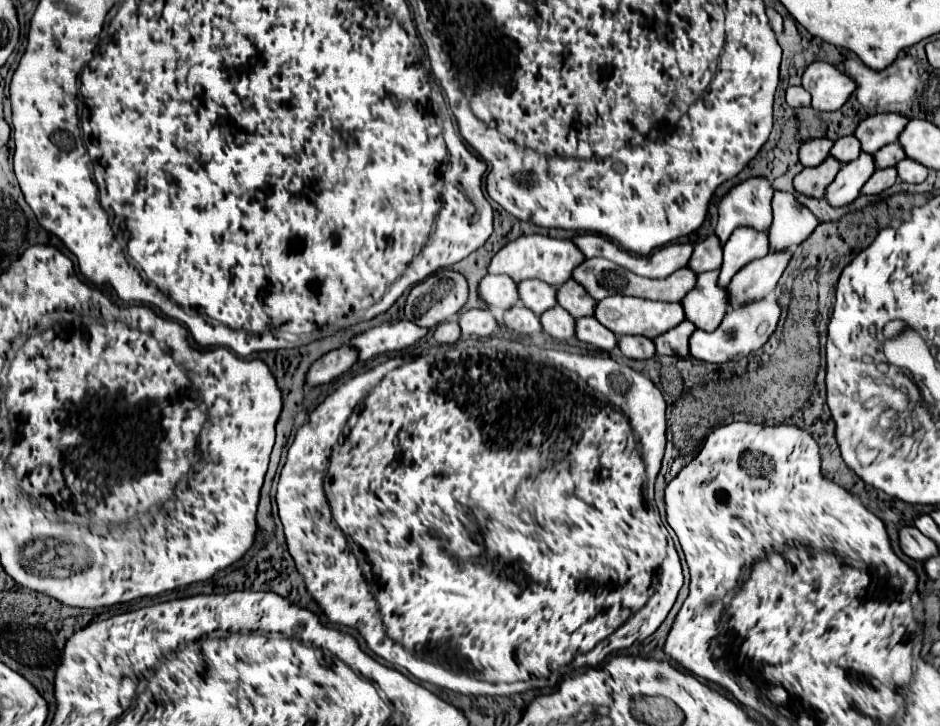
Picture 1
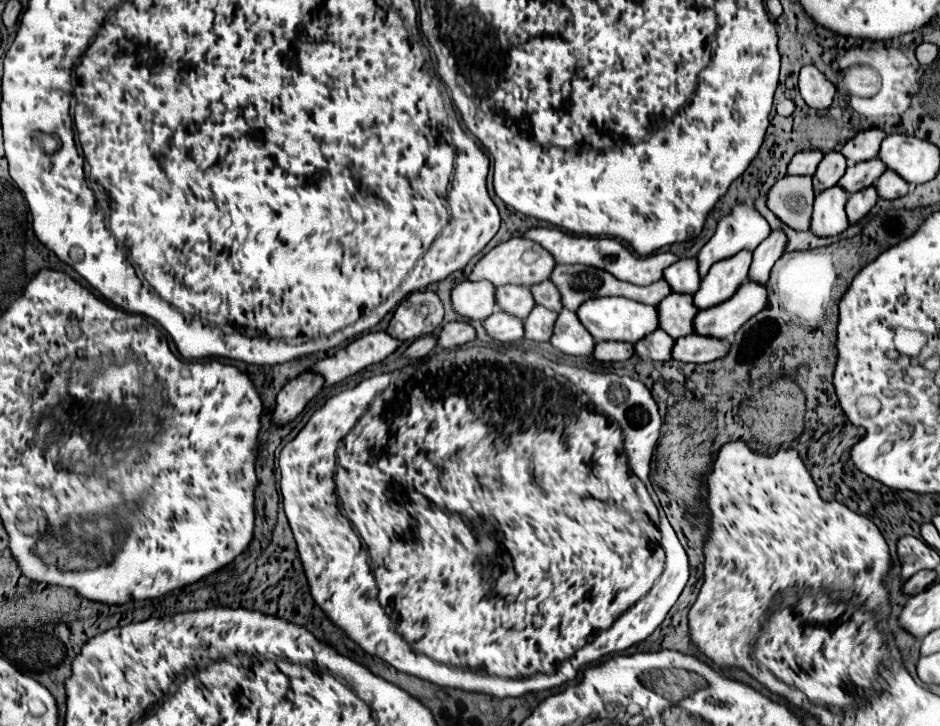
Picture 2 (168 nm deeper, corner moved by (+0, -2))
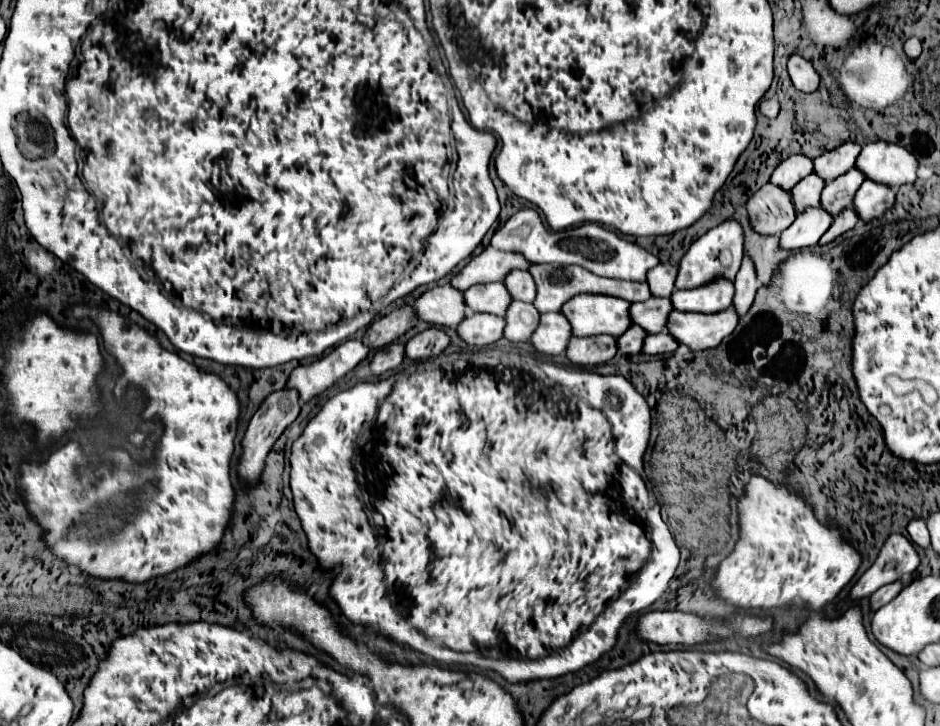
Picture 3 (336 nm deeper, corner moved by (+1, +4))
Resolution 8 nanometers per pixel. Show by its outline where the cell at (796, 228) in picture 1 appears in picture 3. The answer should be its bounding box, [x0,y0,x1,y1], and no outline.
[733,256,759,316]

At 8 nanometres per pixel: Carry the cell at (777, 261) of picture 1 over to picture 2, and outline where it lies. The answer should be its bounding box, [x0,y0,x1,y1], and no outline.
[694,284,766,340]

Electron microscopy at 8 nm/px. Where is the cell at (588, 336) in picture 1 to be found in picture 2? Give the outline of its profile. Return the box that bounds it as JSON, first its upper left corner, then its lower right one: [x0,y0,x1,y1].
[550,310,594,356]

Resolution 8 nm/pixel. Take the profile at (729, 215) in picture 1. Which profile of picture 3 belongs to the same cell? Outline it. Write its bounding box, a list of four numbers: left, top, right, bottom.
[675,218,745,290]

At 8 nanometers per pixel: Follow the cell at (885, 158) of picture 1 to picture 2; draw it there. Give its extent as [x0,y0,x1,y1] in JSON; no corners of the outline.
[838,160,884,194]

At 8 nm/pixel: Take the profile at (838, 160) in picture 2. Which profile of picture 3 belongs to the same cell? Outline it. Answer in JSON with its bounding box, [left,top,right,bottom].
[793,172,825,212]

